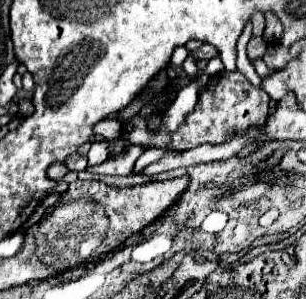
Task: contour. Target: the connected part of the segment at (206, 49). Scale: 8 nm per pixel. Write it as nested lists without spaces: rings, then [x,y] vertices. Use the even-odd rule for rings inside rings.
[[[202,44],[202,46],[200,46],[198,50],[194,50],[190,56],[196,58],[196,60],[200,60],[200,58],[204,58],[204,60],[212,60],[212,58],[218,56],[218,50],[216,50],[212,44]]]

